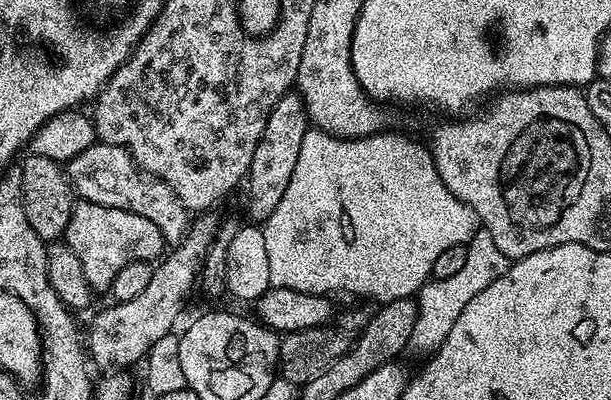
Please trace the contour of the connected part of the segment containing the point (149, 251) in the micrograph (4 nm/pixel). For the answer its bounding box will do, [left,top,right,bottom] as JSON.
[65,200,165,293]

